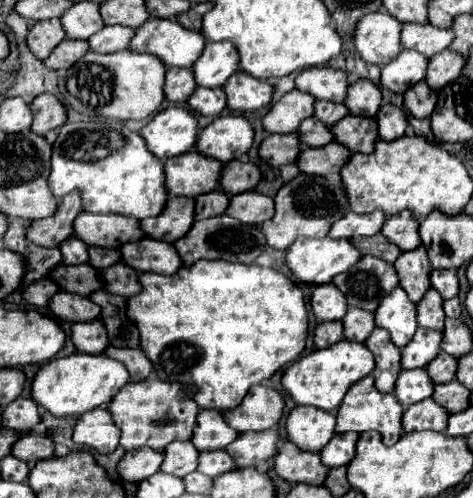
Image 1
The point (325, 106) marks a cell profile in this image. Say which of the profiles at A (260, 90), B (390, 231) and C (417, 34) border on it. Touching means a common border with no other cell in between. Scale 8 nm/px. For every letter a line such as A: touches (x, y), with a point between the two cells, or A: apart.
A: apart
B: apart
C: apart

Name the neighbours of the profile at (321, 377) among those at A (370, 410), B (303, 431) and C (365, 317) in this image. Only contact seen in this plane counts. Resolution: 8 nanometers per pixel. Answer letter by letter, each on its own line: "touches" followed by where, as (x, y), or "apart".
A: touches (348, 390)
B: touches (317, 407)
C: touches (354, 340)

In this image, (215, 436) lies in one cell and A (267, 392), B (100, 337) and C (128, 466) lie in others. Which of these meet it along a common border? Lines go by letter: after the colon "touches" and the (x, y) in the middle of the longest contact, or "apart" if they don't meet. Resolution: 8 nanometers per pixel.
A: touches (230, 424)
B: apart
C: apart

